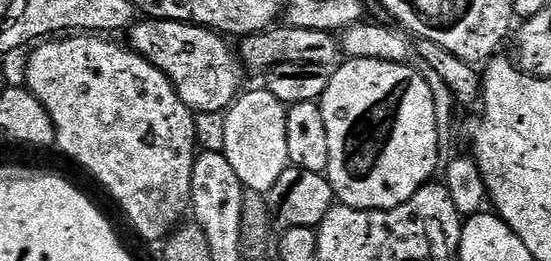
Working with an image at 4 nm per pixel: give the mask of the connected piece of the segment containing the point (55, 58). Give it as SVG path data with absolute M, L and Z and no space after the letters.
M72 34L67 38L52 38L47 42L41 43L39 46L31 49L32 57L28 60L28 69L25 70L24 76L26 87L29 92L33 92L38 98L38 102L42 102L42 106L46 106L46 110L50 114L50 118L56 127L56 143L57 149L61 148L66 155L72 160L77 160L90 175L96 176L96 180L120 203L122 211L128 215L128 220L132 223L132 228L144 240L163 241L189 215L190 205L192 203L192 171L194 170L194 162L198 155L198 147L196 148L196 120L197 117L189 110L176 92L176 87L166 78L166 74L162 74L160 70L146 58L142 58L139 54L132 51L131 47L125 46L123 43L115 44L115 39L105 38L100 34Z

